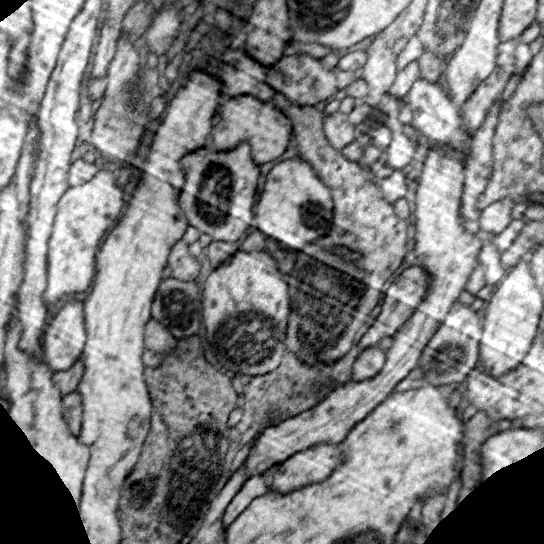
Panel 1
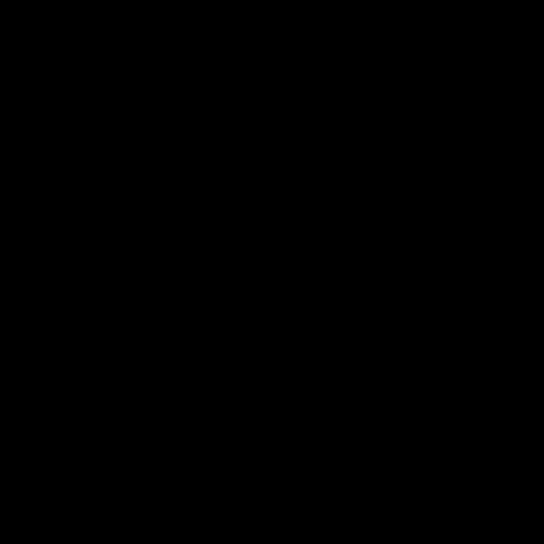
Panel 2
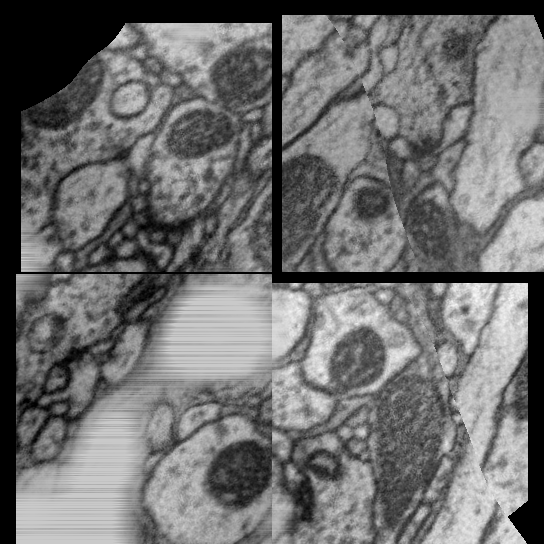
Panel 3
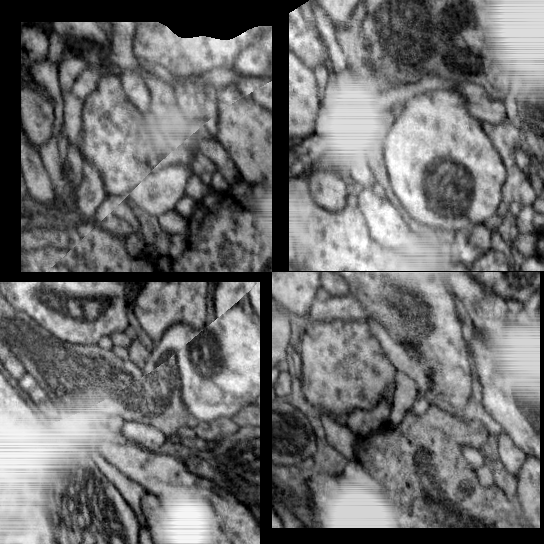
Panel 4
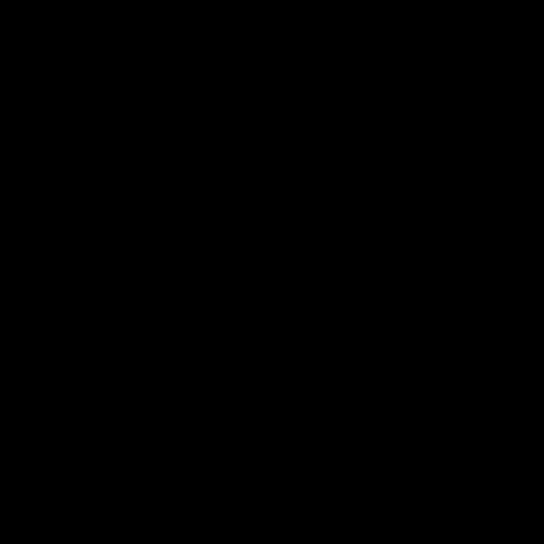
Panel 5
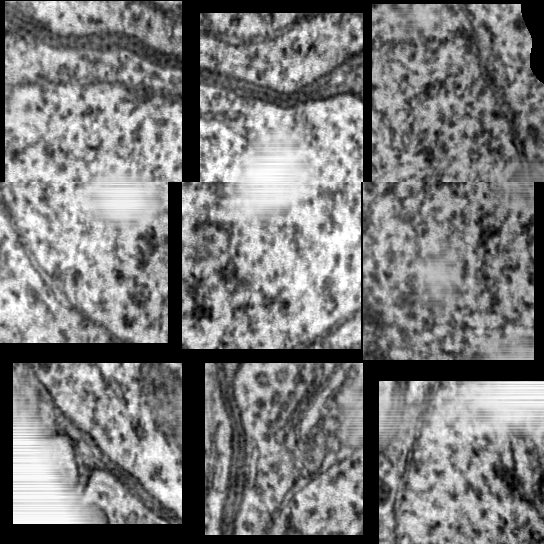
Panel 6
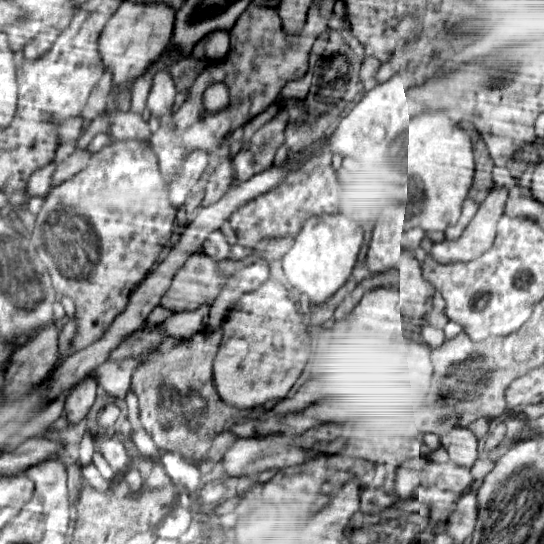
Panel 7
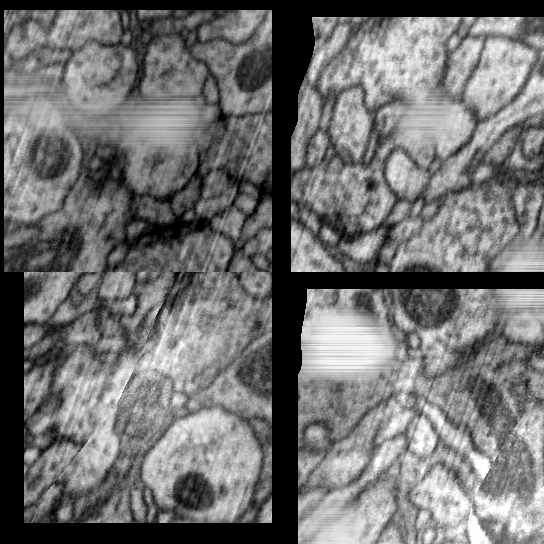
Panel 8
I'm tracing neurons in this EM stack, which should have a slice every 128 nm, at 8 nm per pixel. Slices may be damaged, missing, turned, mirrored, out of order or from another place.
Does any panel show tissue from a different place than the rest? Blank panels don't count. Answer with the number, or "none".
6

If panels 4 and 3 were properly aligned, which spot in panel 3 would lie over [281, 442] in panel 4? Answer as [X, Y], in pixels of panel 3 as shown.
[450, 230]

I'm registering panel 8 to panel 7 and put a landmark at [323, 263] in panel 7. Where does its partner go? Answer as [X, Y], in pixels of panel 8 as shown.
[93, 80]

